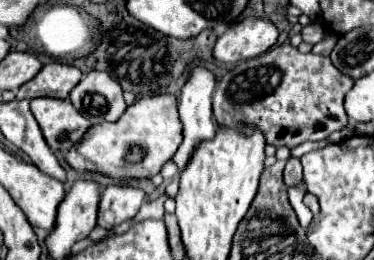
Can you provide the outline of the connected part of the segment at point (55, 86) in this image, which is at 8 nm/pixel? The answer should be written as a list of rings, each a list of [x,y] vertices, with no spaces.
[[[48,63],[44,65],[34,79],[24,83],[18,89],[16,99],[34,99],[34,97],[58,97],[66,99],[70,89],[80,81],[80,69],[66,63]]]

